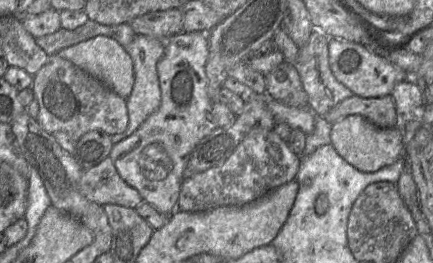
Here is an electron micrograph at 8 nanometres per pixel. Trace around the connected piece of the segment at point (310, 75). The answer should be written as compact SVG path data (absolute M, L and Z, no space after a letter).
M314 29L308 43L299 50L295 62L308 95L308 106L323 118L334 106L354 95L331 71L330 40L330 37Z

